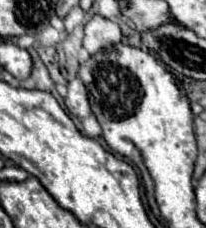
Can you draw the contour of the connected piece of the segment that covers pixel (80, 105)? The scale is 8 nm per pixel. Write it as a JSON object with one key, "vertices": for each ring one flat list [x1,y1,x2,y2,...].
{"vertices":[[79,78,69,80,69,94,65,98,65,106,67,110,77,116,77,118,87,118,93,116,91,112,91,104,89,104,89,96,87,96,87,88]]}

